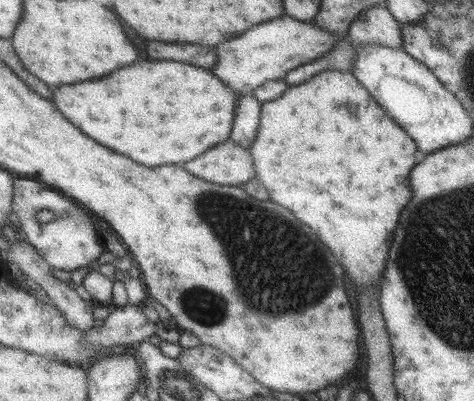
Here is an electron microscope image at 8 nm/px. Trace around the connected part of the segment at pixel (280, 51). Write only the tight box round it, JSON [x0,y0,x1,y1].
[210,16,340,94]

